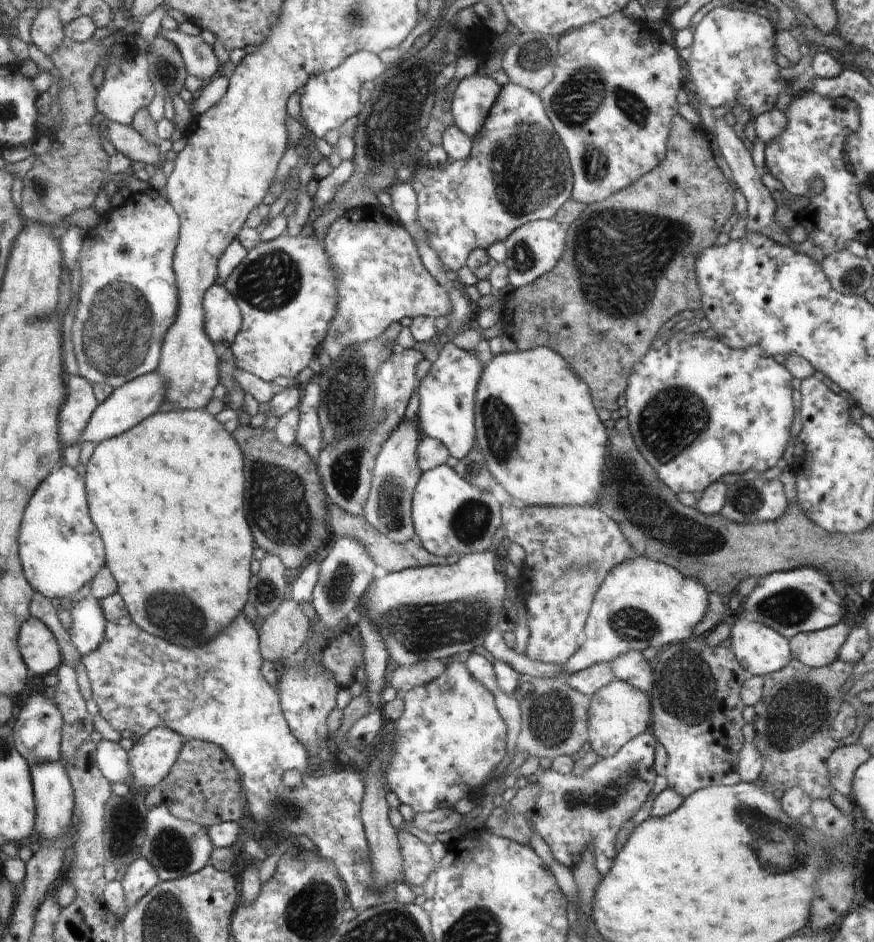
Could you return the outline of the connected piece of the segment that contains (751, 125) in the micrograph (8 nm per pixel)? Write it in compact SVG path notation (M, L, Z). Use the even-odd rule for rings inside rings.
M769 110L758 116L751 114L743 134L752 143L758 138L767 145L785 131L786 125L787 118L784 111Z

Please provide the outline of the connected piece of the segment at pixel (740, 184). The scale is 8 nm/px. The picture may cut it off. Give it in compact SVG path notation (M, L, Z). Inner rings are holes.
M724 116L715 118L714 134L716 136L716 142L719 144L721 155L724 156L726 162L728 162L727 166L731 169L730 176L732 176L734 184L736 184L737 188L740 190L740 194L747 200L747 234L764 235L782 245L787 243L786 246L793 247L794 245L792 245L789 234L781 234L784 228L779 227L774 222L773 216L776 205L775 201L772 199L772 195L770 195L770 192L764 183L762 183L761 170L756 168L751 154L744 147L742 140L736 135L734 127L726 122Z

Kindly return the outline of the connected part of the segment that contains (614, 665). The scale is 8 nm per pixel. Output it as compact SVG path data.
M640 651L622 653L608 664L616 679L629 682L644 693L654 684L654 671L650 670L647 658Z

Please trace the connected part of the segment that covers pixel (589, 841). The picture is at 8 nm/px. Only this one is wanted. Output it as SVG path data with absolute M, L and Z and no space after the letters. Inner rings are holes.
M644 731L614 756L596 761L581 777L546 769L537 781L533 779L541 786L541 791L528 813L528 822L544 839L558 864L573 871L582 863L582 854L592 849L601 876L610 872L618 854L615 840L619 830L640 810L654 788L654 778L658 775L654 770L655 748L652 732Z

